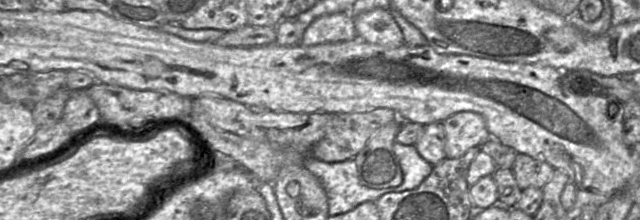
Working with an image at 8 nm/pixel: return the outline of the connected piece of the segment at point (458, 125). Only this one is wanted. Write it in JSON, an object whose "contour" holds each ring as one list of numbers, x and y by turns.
{"contour":[[473,111,453,114,443,122,446,159,458,158,492,138,485,119]]}

